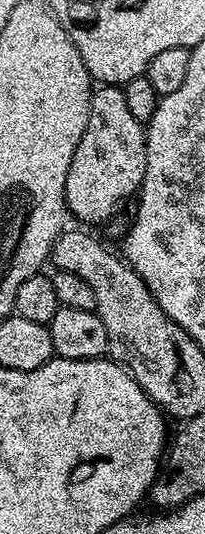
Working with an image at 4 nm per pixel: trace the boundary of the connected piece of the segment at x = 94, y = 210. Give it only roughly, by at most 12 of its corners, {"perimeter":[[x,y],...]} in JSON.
{"perimeter":[[97,86],[65,206],[101,224],[141,191],[146,125]]}

